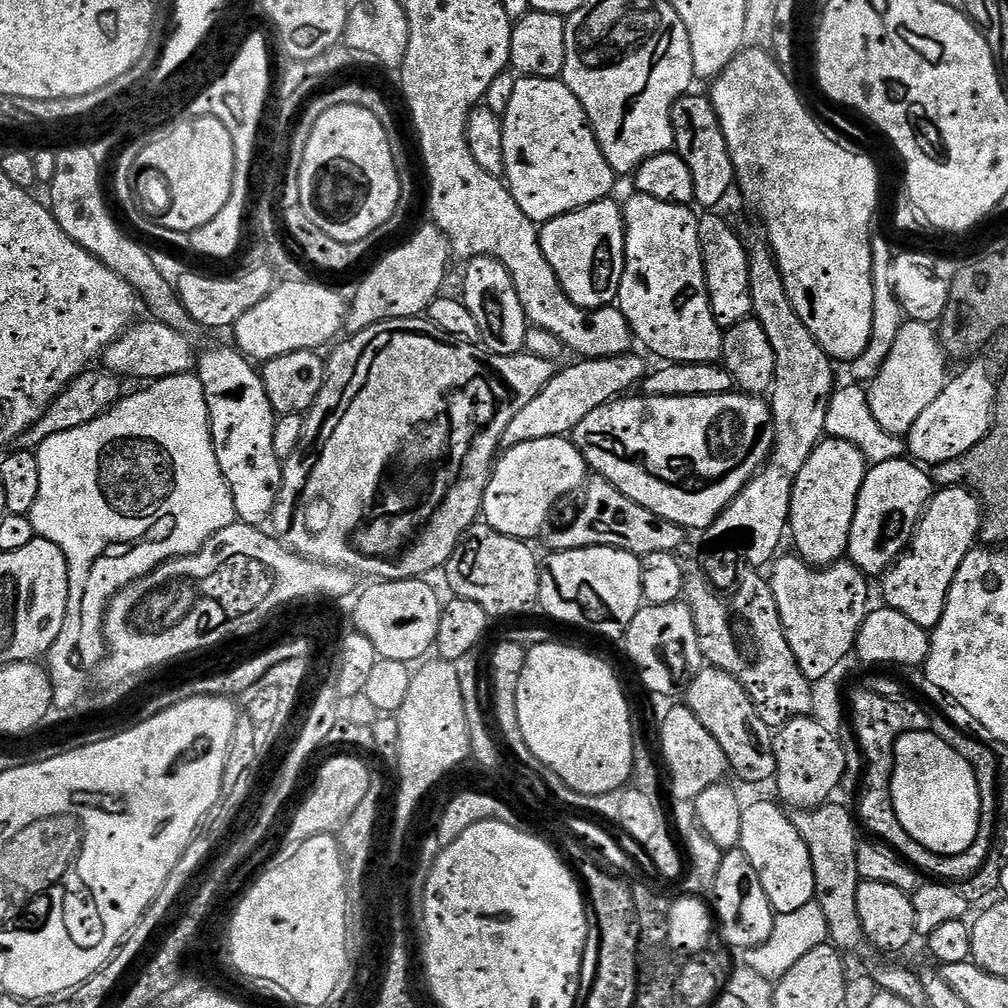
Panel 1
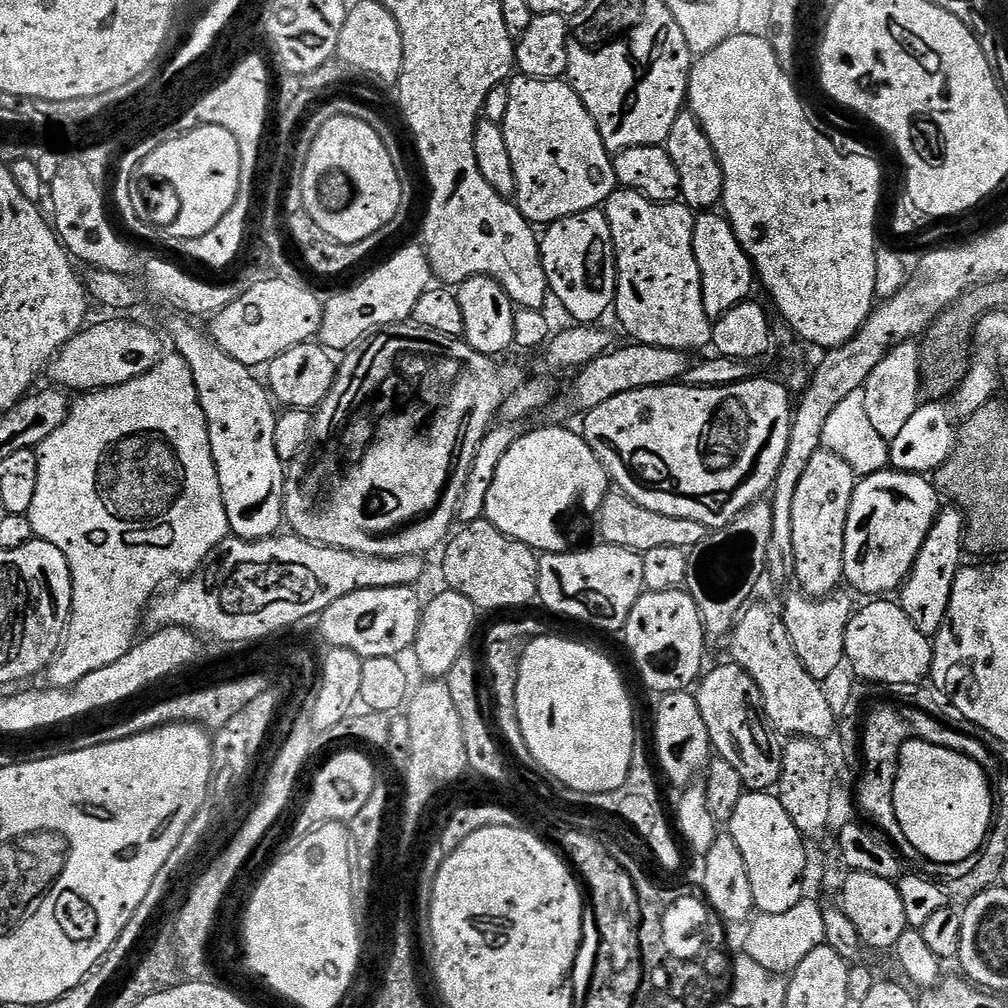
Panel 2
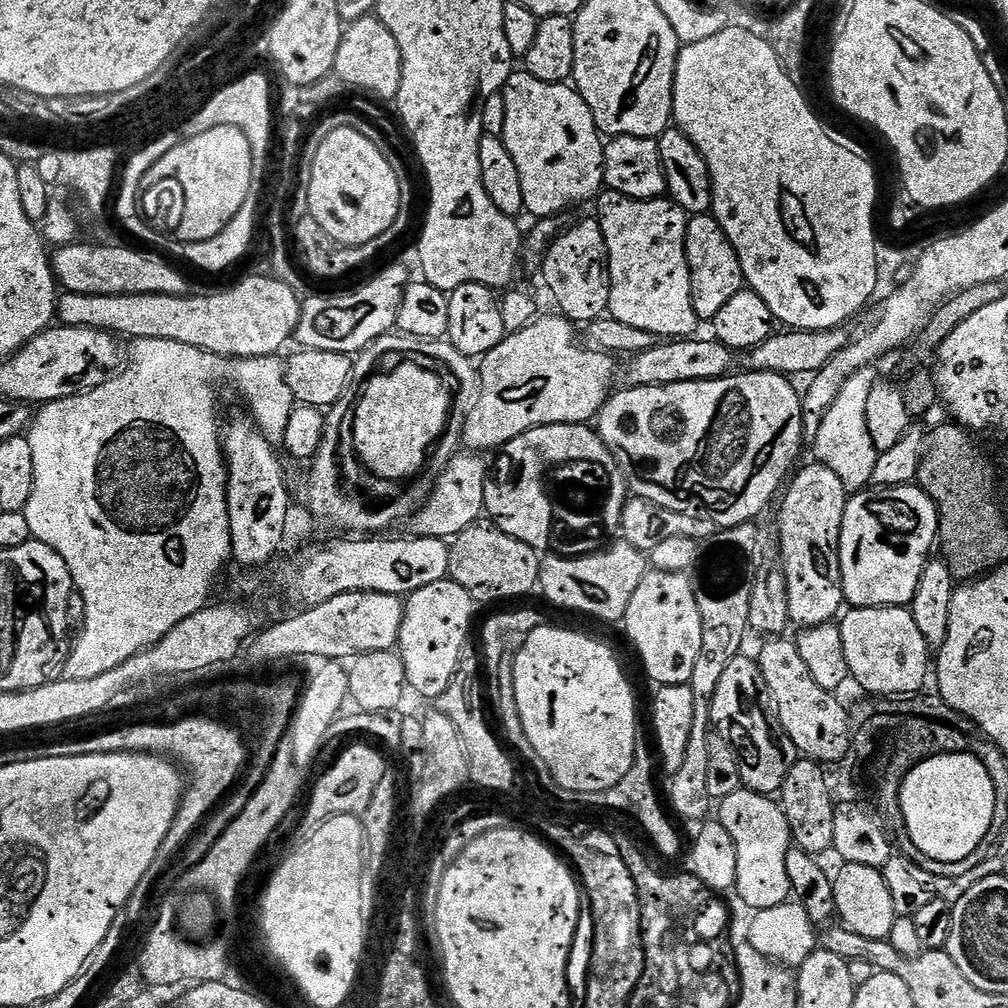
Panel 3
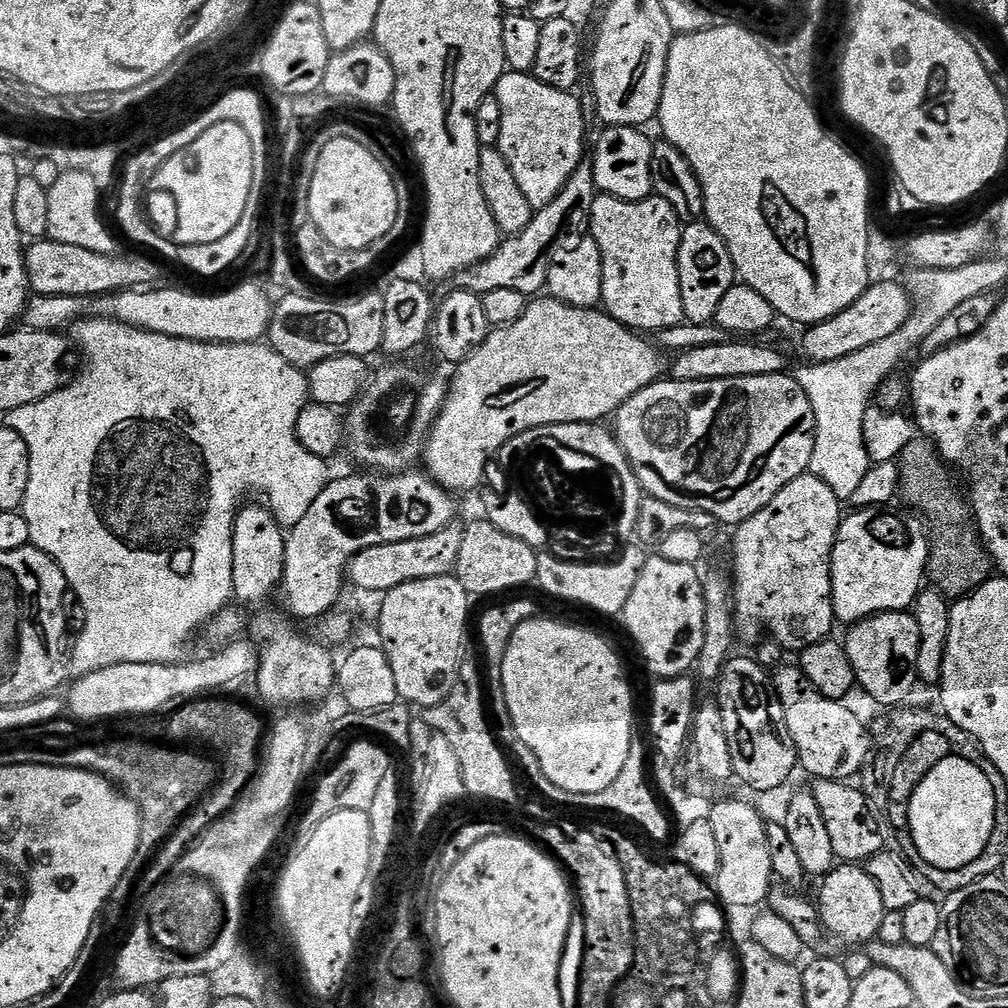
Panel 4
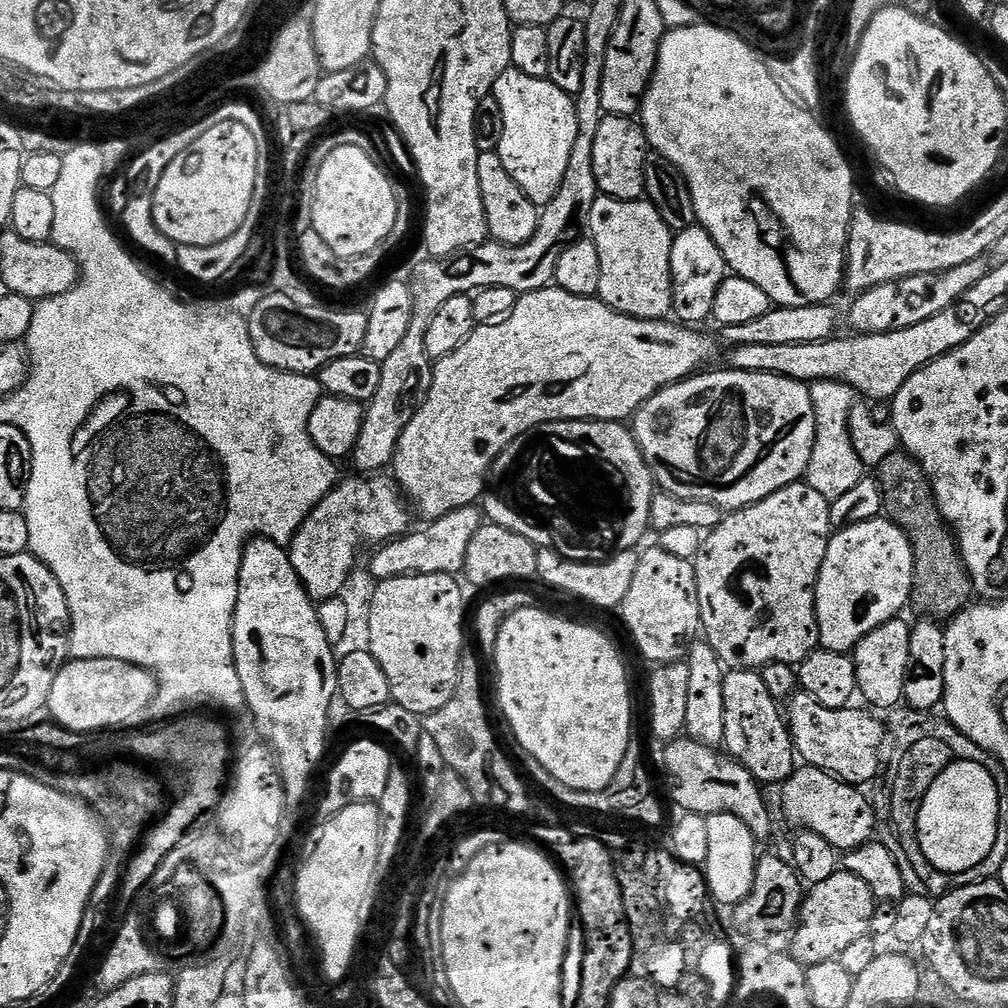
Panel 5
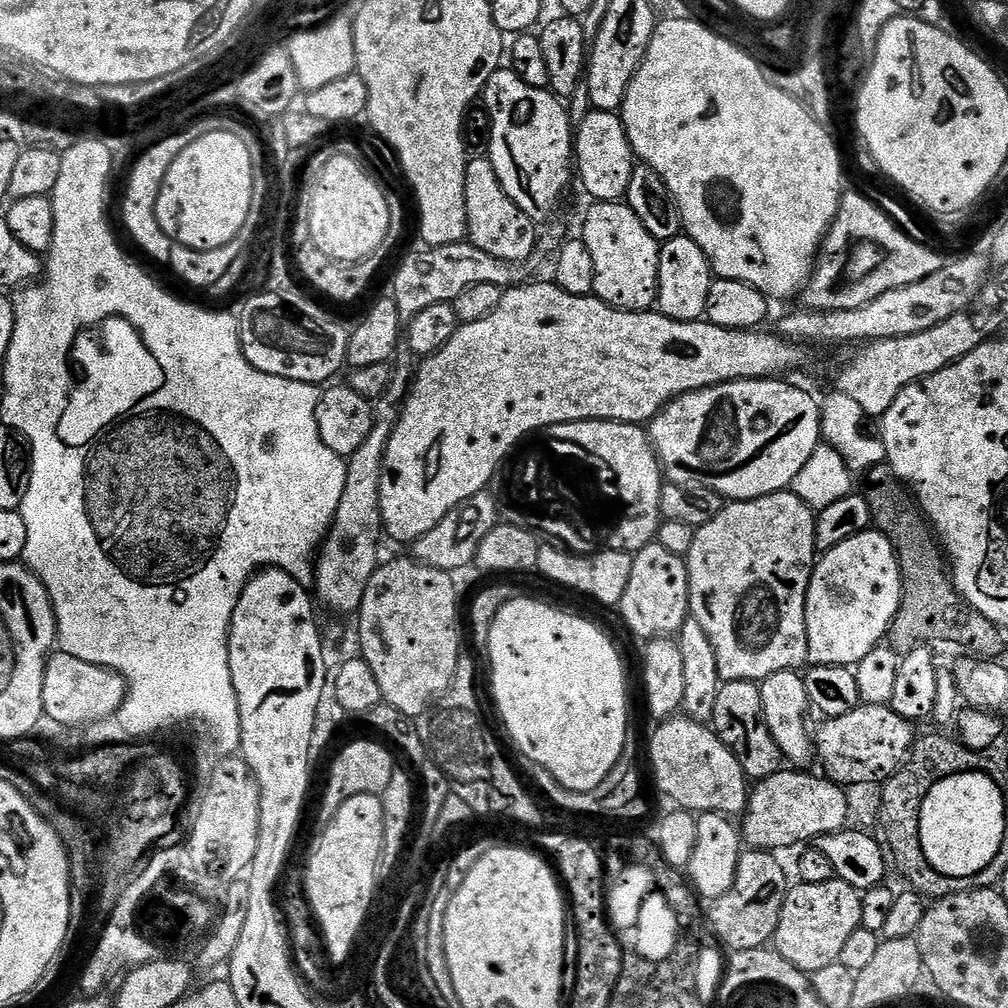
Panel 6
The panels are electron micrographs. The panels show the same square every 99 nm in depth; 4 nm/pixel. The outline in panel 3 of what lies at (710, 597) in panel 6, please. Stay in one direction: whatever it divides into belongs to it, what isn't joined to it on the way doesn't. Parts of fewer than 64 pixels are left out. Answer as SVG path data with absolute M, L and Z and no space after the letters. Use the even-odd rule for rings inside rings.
M809 462L804 469L802 468L791 477L783 493L784 501L782 501L783 496L779 501L779 504L781 503L780 521L776 524L776 532L780 535L778 556L781 561L786 562L789 618L795 627L797 624L797 629L807 630L818 628L822 624L833 623L841 615L840 604L845 603L840 577L840 535L842 534L842 518L850 499L850 493L842 486L838 476L826 466Z

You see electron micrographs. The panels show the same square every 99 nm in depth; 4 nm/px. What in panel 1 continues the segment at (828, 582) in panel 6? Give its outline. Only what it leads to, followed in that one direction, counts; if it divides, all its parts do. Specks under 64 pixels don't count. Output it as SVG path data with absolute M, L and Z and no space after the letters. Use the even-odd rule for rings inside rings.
M908 458L873 464L864 475L864 481L858 494L858 502L854 510L854 522L850 526L850 542L848 543L847 559L858 570L862 570L869 578L883 577L884 573L896 563L904 553L912 535L920 524L920 517L934 495L932 477L921 465Z

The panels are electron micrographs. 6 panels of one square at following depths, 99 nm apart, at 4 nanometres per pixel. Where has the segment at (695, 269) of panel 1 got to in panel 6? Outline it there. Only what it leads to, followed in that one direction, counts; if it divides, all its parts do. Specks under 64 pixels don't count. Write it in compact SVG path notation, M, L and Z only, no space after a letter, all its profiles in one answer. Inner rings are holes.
M605 200L596 202L591 205L593 208L584 216L584 233L582 239L586 250L590 250L590 258L594 258L594 286L593 293L597 300L603 304L609 304L612 308L621 308L623 312L647 312L656 304L656 295L658 294L658 262L660 261L661 241L654 238L654 234L650 234L650 230L646 230L646 226L642 226L642 218L638 218L638 214L634 214L634 210L627 202L617 202L615 200Z

